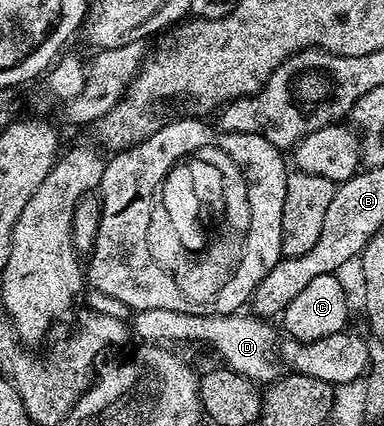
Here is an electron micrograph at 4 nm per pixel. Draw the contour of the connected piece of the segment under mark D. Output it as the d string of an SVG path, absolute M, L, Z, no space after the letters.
M141 310L134 314L133 333L143 343L171 343L167 341L204 341L223 356L222 364L245 375L256 383L270 383L280 376L277 364L277 338L270 320L254 315L242 317L242 312L227 313L223 317L202 317L182 314L181 311Z

